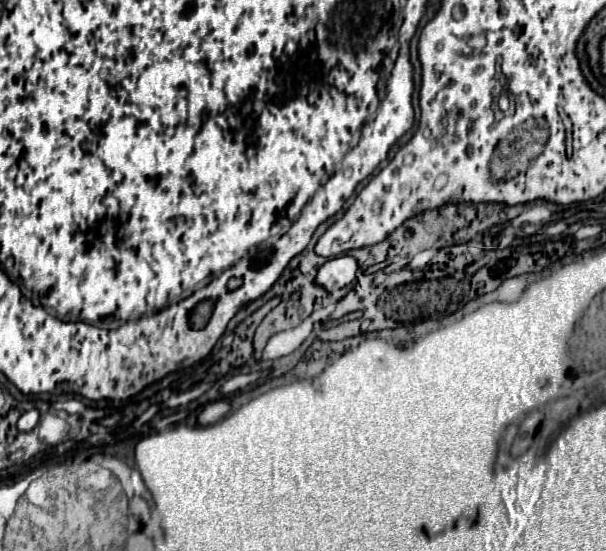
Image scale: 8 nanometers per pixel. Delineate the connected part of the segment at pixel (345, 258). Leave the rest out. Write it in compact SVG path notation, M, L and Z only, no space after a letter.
M341 255L335 259L329 259L317 273L317 283L325 287L327 291L333 291L335 287L345 287L355 279L357 273L357 259L351 255Z

